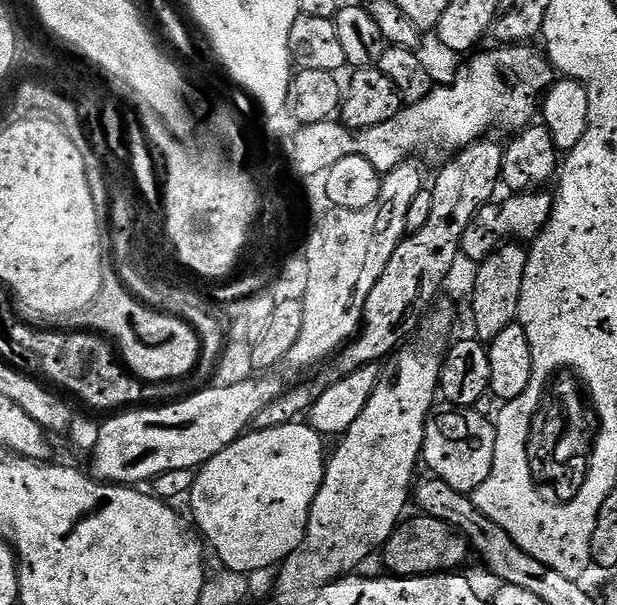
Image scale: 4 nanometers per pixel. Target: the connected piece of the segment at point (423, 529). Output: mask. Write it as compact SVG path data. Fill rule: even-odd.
M417 514L414 520L406 519L398 524L389 539L383 545L385 564L394 576L432 576L438 572L460 569L460 564L468 556L471 549L468 540L453 527L439 518L431 518Z

